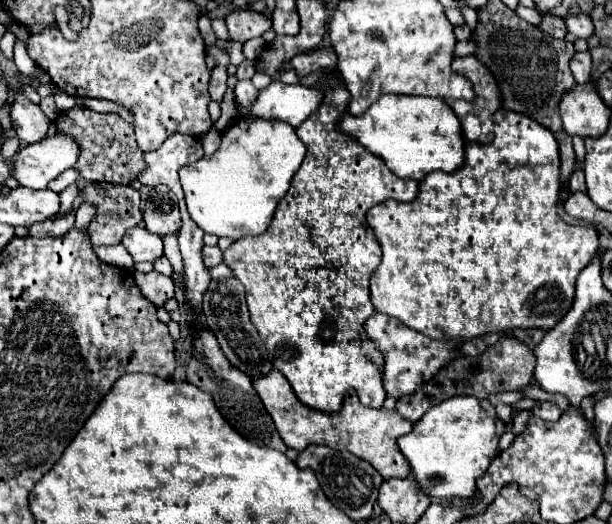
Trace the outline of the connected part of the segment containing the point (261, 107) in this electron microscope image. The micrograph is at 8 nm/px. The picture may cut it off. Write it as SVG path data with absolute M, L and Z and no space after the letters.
M272 82L258 92L252 106L236 104L236 118L264 118L282 120L298 128L322 102L322 94L316 88L306 88L302 84L282 84Z

